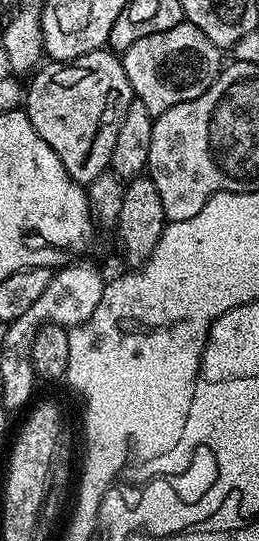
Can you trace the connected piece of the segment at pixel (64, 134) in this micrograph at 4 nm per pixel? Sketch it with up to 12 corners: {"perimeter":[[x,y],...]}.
{"perimeter":[[111,50],[44,63],[31,131],[84,186],[133,99]]}

